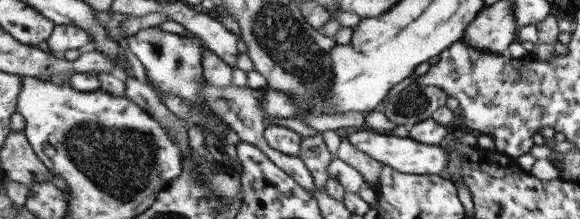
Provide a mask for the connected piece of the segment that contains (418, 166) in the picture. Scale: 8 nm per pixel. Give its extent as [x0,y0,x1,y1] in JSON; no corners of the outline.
[347,131,449,175]

